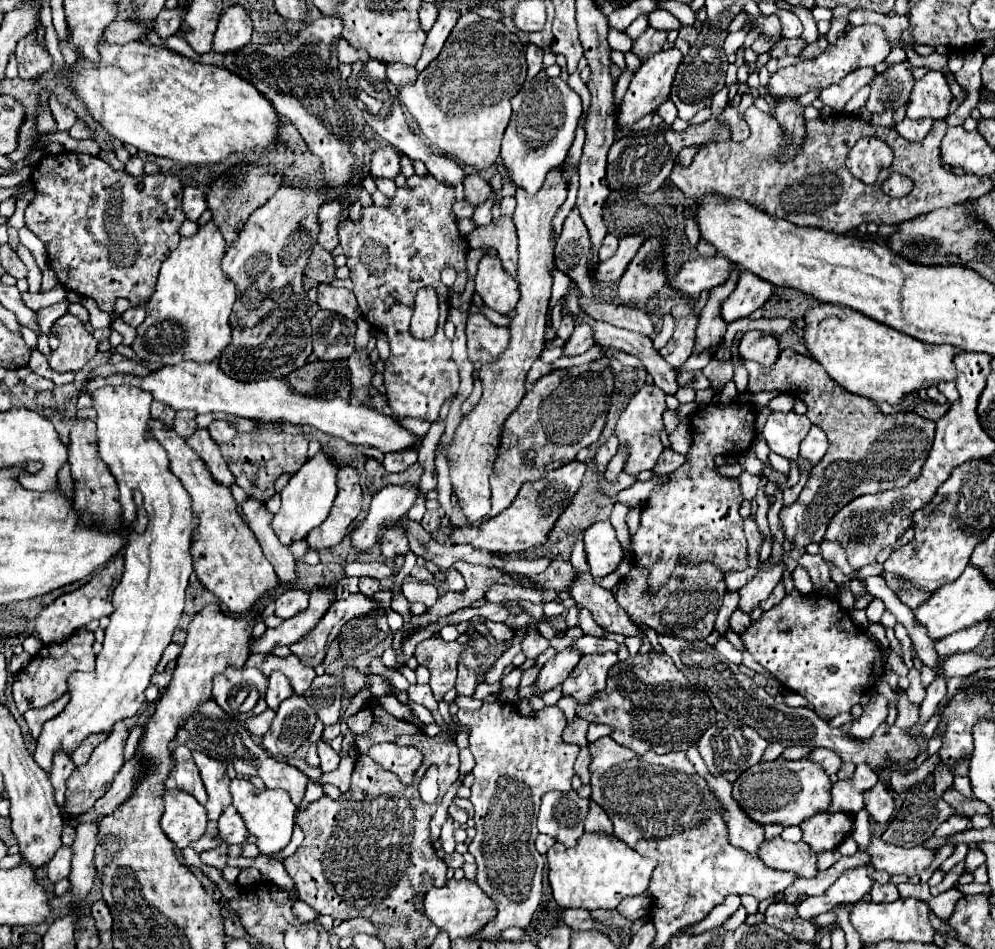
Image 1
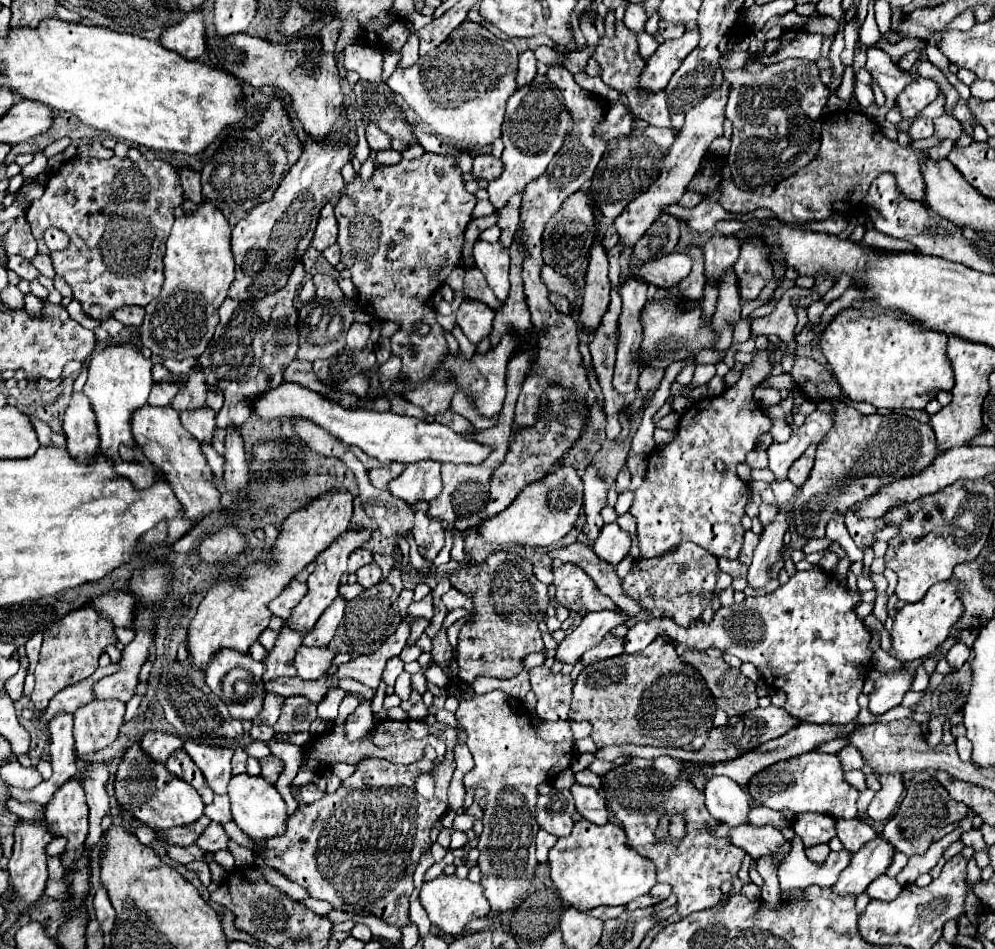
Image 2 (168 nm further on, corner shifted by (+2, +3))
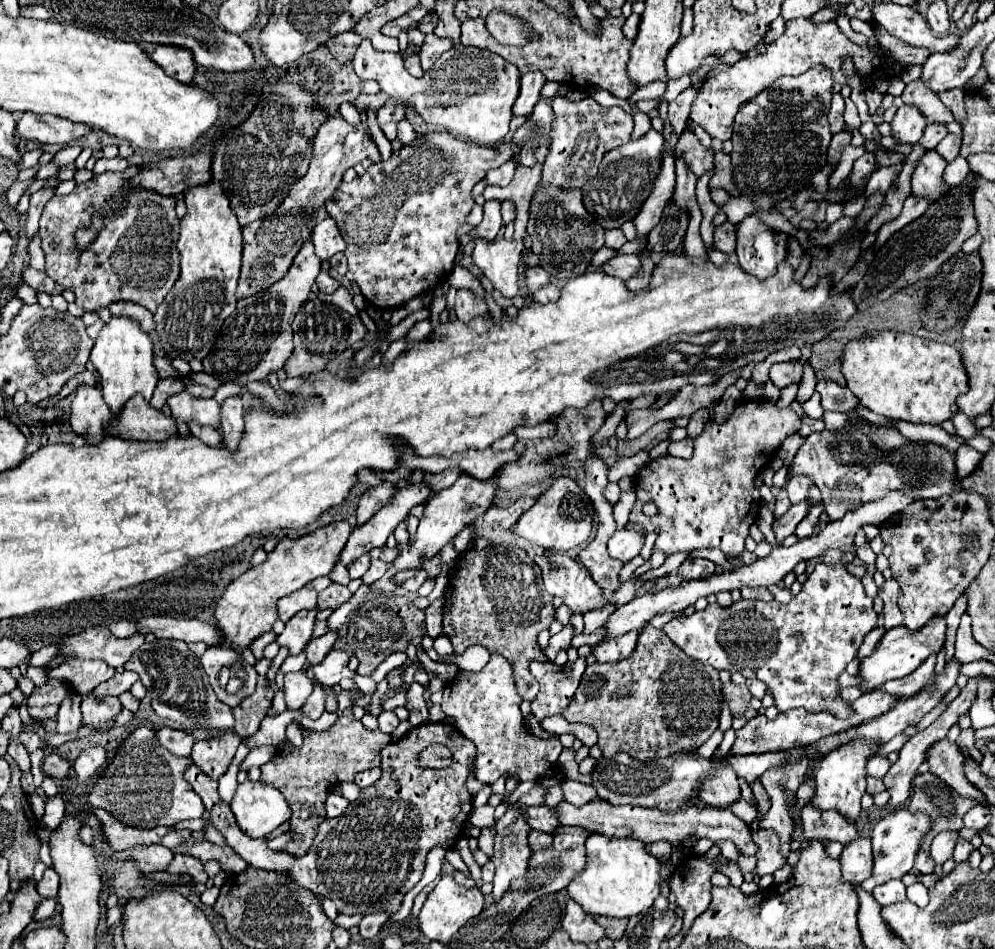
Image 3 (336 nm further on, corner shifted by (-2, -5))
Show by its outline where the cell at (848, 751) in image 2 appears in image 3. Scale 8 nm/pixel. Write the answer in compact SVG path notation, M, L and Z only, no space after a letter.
M873 755L873 757L867 759L867 775L871 775L871 777L879 777L879 779L881 779L881 777L887 773L889 767L891 767L891 765L889 765L889 761L887 761L885 757Z

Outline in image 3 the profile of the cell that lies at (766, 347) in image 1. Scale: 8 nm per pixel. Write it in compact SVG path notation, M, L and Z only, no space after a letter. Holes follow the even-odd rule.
M765 399L743 401L723 423L707 421L701 435L695 437L691 459L665 455L649 461L633 477L637 501L629 523L639 525L647 533L657 533L653 549L665 555L693 549L721 549L727 557L739 557L745 551L745 537L761 507L753 479L771 461L771 455L785 437L799 431L799 423L799 415L791 407L779 411ZM649 501L659 509L653 517L643 513L643 505Z

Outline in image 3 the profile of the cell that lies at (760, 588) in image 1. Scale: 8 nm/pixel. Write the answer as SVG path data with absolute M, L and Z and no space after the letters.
M801 501L797 505L793 505L785 515L777 517L773 521L773 533L775 533L775 539L777 539L777 545L781 545L789 535L795 533L795 527L801 523L801 519L807 515L811 507L811 501Z

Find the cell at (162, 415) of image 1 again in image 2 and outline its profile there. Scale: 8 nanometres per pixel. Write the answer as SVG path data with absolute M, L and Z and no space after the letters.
M161 381L161 383L155 383L153 389L151 389L151 395L149 395L149 405L171 405L171 399L177 395L177 387L171 385L169 381Z

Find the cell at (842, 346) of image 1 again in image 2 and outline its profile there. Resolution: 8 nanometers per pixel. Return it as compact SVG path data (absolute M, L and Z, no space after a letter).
M859 309L839 313L821 337L821 349L833 369L843 393L851 401L865 401L877 409L923 409L939 391L951 391L955 385L953 367L947 357L947 333L923 329L917 323L897 319L893 315L877 315Z

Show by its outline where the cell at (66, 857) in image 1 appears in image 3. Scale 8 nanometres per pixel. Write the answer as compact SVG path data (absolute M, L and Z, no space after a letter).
M47 869L43 879L37 883L37 891L41 893L41 897L55 897L59 889L59 875L53 869Z

